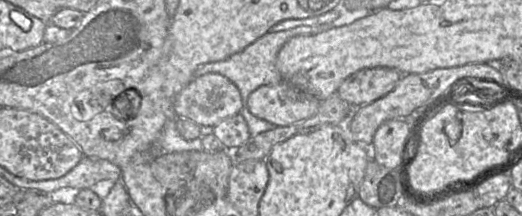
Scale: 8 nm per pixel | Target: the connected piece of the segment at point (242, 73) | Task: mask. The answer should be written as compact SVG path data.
M340 16L337 20L329 24L310 25L310 26L298 26L291 29L286 29L277 32L267 32L253 43L245 47L242 51L235 53L222 61L205 63L197 67L194 72L194 77L202 76L207 73L219 73L227 77L232 83L239 89L242 97L242 108L240 114L247 122L249 132L251 136L255 136L267 130L273 129L275 126L263 119L254 116L248 109L248 97L249 95L264 85L276 85L283 81L278 69L276 68L277 55L282 46L292 37L303 34L316 34L322 31L328 30L333 27L349 24L346 16Z

